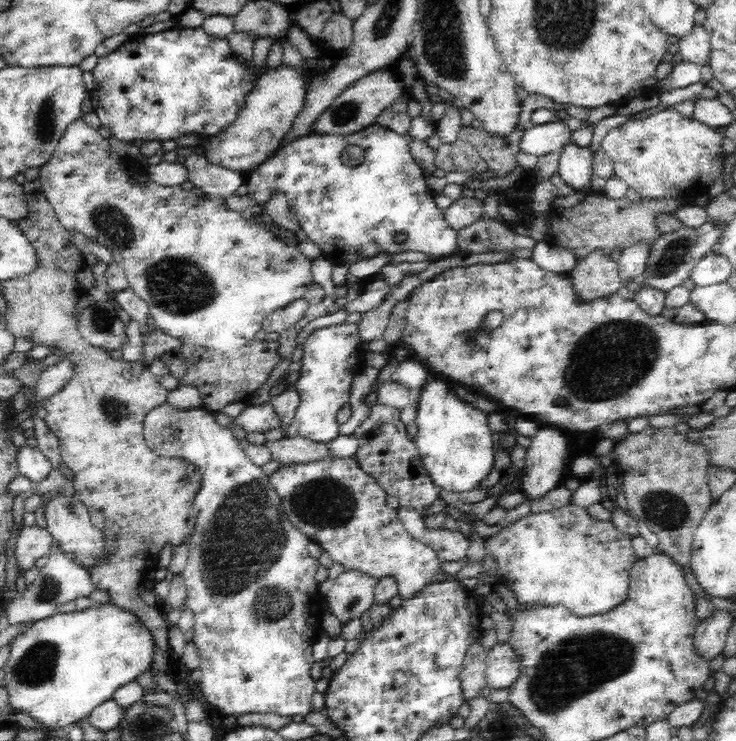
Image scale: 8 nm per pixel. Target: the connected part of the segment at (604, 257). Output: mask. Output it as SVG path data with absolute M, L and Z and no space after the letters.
M599 249L590 253L583 260L579 260L576 267L568 274L571 276L574 292L581 300L594 300L597 297L610 296L621 287L618 263L612 261L610 254Z

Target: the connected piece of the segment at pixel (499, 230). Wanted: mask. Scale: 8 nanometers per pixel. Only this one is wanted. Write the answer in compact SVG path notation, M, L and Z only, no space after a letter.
M483 218L458 231L457 244L457 254L470 255L483 254L484 252L512 252L526 248L533 250L538 242L528 236L518 235L510 226L506 226L500 221L494 222Z

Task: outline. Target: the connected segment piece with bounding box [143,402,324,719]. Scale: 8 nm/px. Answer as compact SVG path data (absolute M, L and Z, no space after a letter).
M164 402L158 404L144 416L143 435L147 445L157 454L164 457L179 457L188 460L202 471L200 490L196 493L193 508L196 510L196 522L194 530L190 534L188 544L188 558L183 570L184 582L188 587L187 598L183 608L189 608L195 616L195 633L193 642L200 654L199 669L202 671L200 680L200 692L204 696L204 702L217 711L221 716L231 716L234 719L239 714L248 712L274 713L280 716L304 716L311 709L312 696L317 692L316 680L311 677L311 669L315 663L312 646L322 630L321 614L324 611L322 595L319 593L319 583L314 579L318 570L318 561L311 558L308 552L308 544L311 541L302 531L298 530L288 519L288 515L282 508L280 495L272 487L268 475L261 467L256 466L248 459L247 453L243 451L240 441L232 435L228 428L216 423L215 412L206 408L180 409Z

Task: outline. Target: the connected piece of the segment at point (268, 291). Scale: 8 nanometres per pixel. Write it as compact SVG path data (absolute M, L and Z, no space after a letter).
M80 118L72 121L72 124L65 128L64 134L60 137L60 142L56 146L56 150L52 152L48 162L43 164L39 169L39 180L42 184L42 191L48 203L52 205L56 212L56 219L60 222L65 230L70 233L84 234L86 238L92 239L94 242L107 247L110 253L114 254L114 260L119 267L124 269L128 277L129 287L142 299L148 303L149 312L156 323L156 327L170 336L181 338L186 344L192 343L197 347L210 349L214 351L230 352L238 348L242 348L254 339L256 333L263 329L263 323L268 314L284 308L293 300L302 298L308 287L314 284L313 274L311 273L312 260L304 257L298 249L298 246L288 246L286 242L282 242L266 228L258 224L254 224L252 220L242 217L239 212L227 209L224 204L216 204L214 200L205 196L198 196L188 189L183 190L182 186L163 186L158 185L152 180L148 180L146 184L140 184L140 180L136 180L130 172L122 172L122 160L118 160L118 155L114 154L112 146L108 139L105 139L98 133L98 129L94 129L84 123Z

